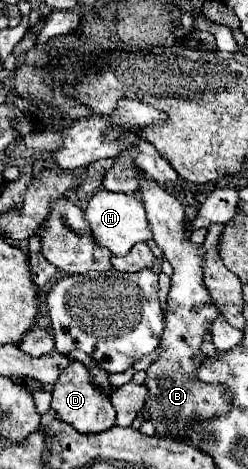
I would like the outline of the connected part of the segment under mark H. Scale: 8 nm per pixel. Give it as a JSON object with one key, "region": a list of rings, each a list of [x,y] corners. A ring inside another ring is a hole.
{"region":[[[97,191],[89,199],[89,203],[83,211],[83,217],[89,223],[89,229],[91,229],[95,243],[103,249],[109,249],[117,257],[127,255],[135,243],[139,243],[139,241],[145,243],[147,239],[151,239],[151,227],[149,227],[147,217],[145,217],[143,203],[133,193]]]}

